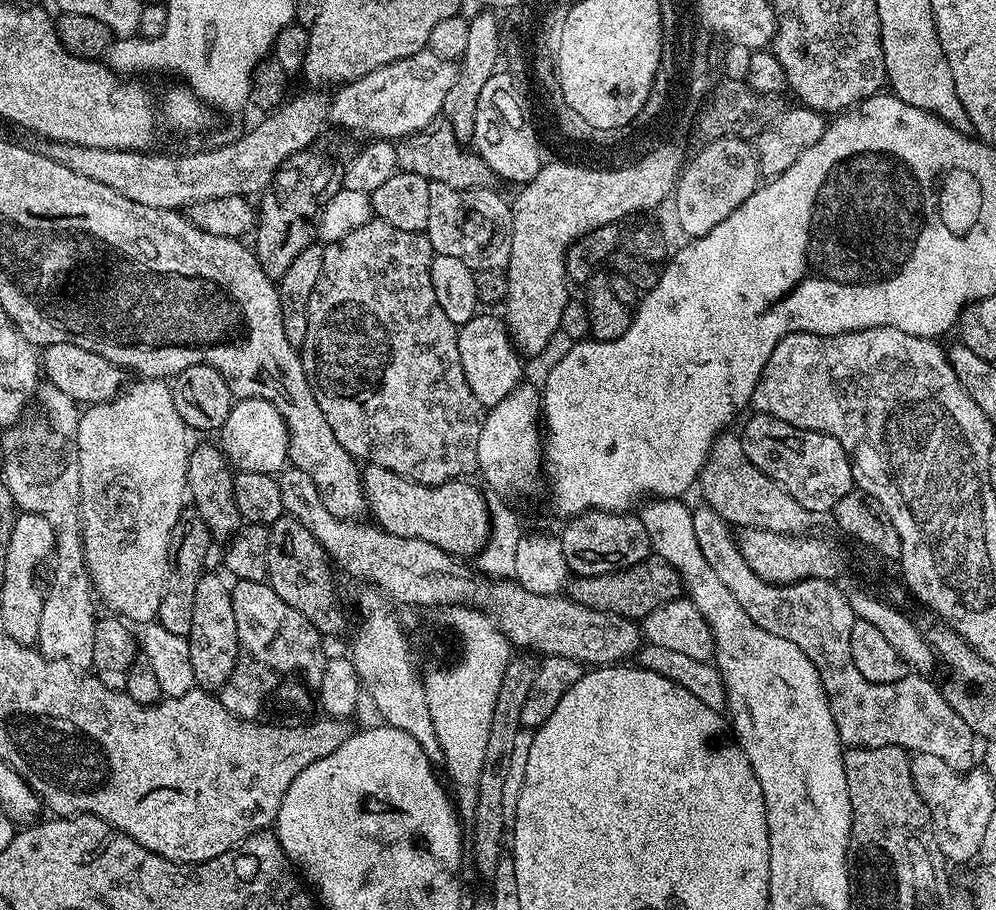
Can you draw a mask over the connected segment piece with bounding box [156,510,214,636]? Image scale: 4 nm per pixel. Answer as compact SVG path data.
M195 510L181 512L178 522L174 522L174 530L170 530L168 543L168 581L162 594L162 602L158 606L156 620L166 630L179 636L188 636L190 626L194 626L194 590L198 590L200 577L206 571L204 559L208 556L208 547L213 547L214 541L206 522Z

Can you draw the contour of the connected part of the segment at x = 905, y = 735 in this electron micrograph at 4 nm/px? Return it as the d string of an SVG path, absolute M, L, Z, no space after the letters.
M707 506L697 507L692 513L692 521L694 522L694 538L698 538L698 546L702 546L702 558L706 558L706 562L710 562L710 570L714 570L714 574L718 574L718 578L730 589L730 594L734 594L734 598L738 598L738 606L742 606L742 610L746 610L746 614L750 614L750 618L754 618L754 622L758 622L758 626L762 626L762 630L766 630L770 634L778 634L778 638L786 638L790 642L794 642L794 646L798 646L798 650L802 650L802 654L806 654L806 658L810 658L810 662L814 662L814 666L818 670L818 674L822 678L822 686L826 690L826 698L830 702L830 714L834 714L834 726L838 726L838 734L840 735L841 744L848 748L881 748L882 746L898 746L905 748L909 754L921 752L922 754L934 754L937 758L942 758L942 762L946 762L946 766L950 766L955 772L966 772L973 767L974 761L978 756L978 744L972 735L970 726L966 726L966 722L962 722L962 718L958 718L958 714L954 714L954 706L950 706L950 702L946 702L943 691L939 687L936 688L933 682L927 676L917 676L909 674L903 676L898 682L890 682L889 684L875 684L874 682L866 682L866 678L862 678L862 674L858 674L858 666L854 666L854 658L850 654L850 630L856 625L856 615L854 610L850 610L850 602L846 595L845 589L840 589L839 583L830 580L799 580L793 584L771 584L754 574L754 570L750 570L750 566L746 562L746 558L740 553L740 545L735 535L731 536L730 526L720 517L715 510Z

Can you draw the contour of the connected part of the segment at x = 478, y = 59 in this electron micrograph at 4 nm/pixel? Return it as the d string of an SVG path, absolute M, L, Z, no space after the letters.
M480 10L480 13L469 19L470 35L466 41L466 50L464 55L459 57L456 77L446 94L446 102L442 102L442 119L447 122L454 130L454 134L461 142L472 140L474 134L474 118L478 118L478 98L482 98L482 86L490 82L490 78L496 75L498 65L496 63L502 60L502 24L496 21L497 13L492 10Z

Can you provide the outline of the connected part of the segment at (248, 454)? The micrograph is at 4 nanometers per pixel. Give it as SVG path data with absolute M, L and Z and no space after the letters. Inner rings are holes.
M237 399L220 429L220 435L220 447L237 471L275 475L287 463L288 428L277 408L265 399Z

